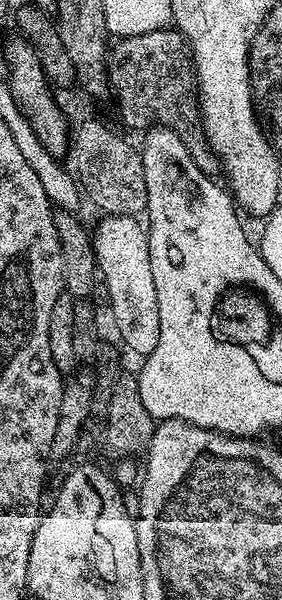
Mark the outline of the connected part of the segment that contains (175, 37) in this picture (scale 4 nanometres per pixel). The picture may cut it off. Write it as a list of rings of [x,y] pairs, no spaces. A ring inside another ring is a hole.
[[[165,28],[145,34],[130,34],[117,42],[120,43],[111,47],[106,69],[114,98],[116,94],[121,120],[128,126],[147,127],[148,114],[156,118],[152,120],[179,134],[200,171],[215,175],[218,159],[198,121],[200,107],[194,93],[194,74],[190,69],[190,54],[183,34],[175,28]]]

